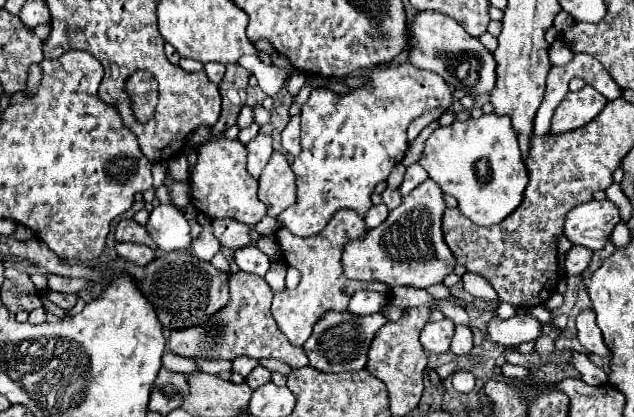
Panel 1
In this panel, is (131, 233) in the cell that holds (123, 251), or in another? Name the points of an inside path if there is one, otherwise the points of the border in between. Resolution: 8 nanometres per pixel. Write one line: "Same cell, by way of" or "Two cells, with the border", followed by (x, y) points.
Two cells, with the border (117, 243), (137, 243), (140, 245), (147, 245), (153, 247), (155, 250), (157, 250)

